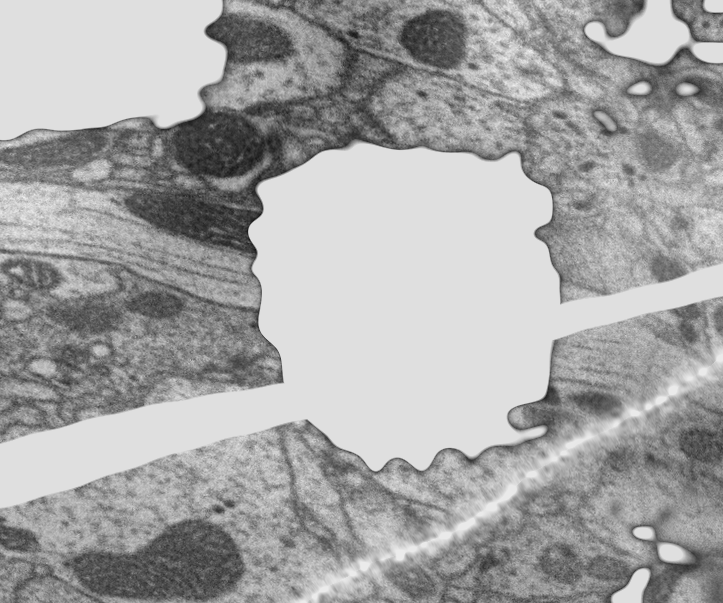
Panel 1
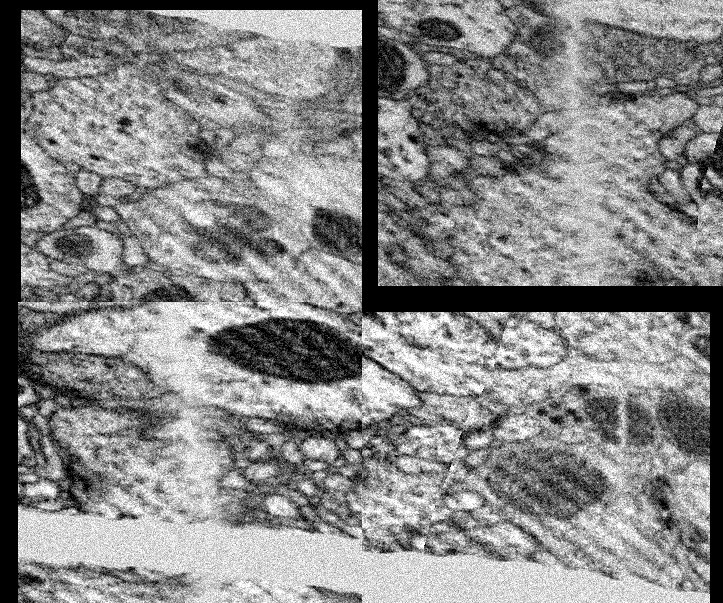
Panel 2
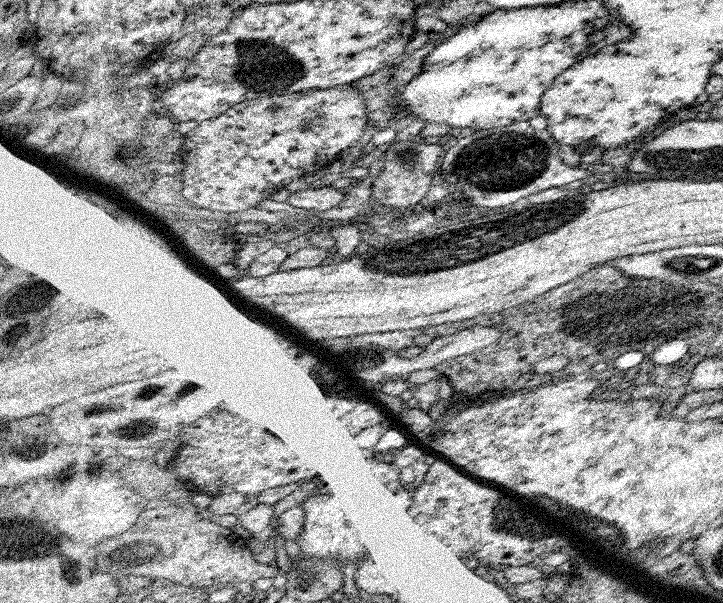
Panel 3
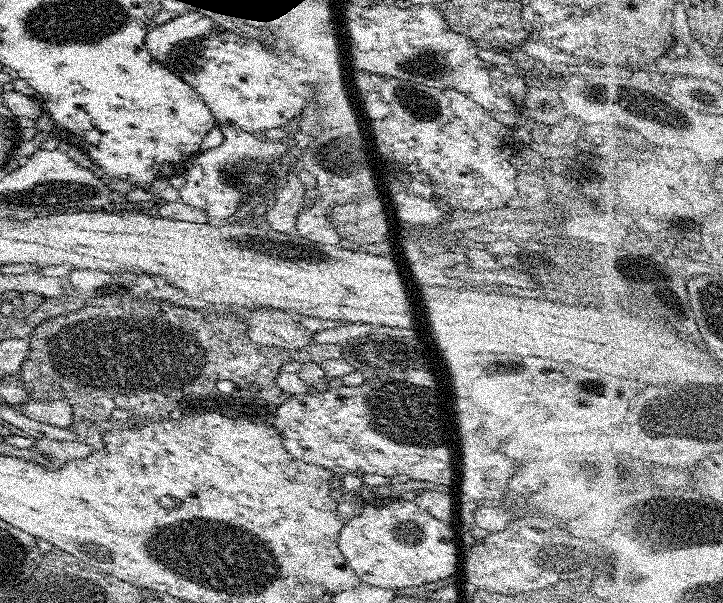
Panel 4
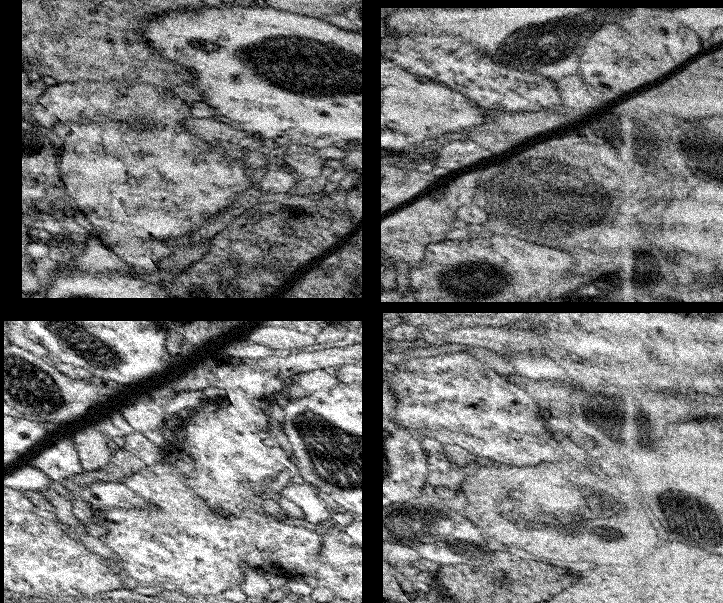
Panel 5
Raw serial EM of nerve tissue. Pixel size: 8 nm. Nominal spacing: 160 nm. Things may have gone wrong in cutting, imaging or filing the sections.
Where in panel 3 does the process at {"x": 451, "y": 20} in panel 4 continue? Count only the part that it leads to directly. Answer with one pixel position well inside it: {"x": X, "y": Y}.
{"x": 211, "y": 16}

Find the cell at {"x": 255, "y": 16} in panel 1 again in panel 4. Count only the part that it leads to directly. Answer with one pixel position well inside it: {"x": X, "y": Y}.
{"x": 244, "y": 84}

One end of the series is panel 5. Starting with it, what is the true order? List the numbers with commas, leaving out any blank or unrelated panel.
5, 2, 1, 3, 4

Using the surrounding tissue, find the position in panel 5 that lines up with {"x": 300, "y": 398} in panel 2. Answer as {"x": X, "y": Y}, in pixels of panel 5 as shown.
{"x": 305, "y": 118}

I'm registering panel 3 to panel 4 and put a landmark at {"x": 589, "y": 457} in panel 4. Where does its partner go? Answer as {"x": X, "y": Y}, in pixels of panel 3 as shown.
{"x": 99, "y": 470}

